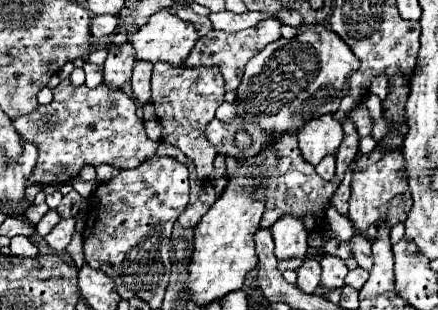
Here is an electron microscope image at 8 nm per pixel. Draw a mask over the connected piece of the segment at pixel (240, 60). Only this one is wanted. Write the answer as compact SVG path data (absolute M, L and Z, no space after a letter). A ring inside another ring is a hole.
M267 19L267 21L261 21L259 25L251 27L251 29L245 29L245 31L239 31L239 33L223 33L223 31L211 31L207 37L201 37L191 55L187 57L185 65L217 65L223 73L223 79L225 81L225 90L233 91L239 87L241 83L241 77L245 73L245 65L247 61L257 55L261 49L265 49L271 41L279 39L281 37L281 23L277 19Z

